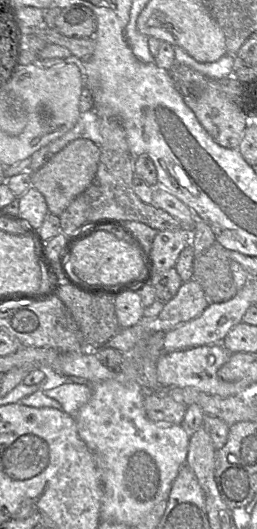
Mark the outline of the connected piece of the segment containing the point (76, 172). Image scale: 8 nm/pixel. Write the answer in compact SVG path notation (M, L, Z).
M76 139L32 173L31 185L44 196L51 214L60 216L67 206L88 188L97 172L101 152L101 147L93 141Z

